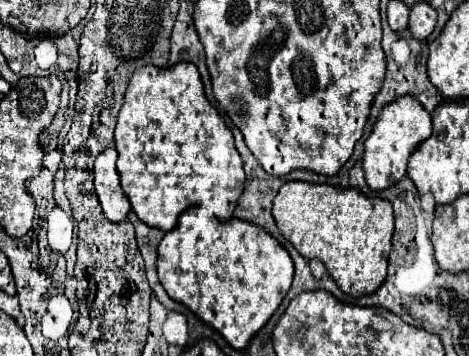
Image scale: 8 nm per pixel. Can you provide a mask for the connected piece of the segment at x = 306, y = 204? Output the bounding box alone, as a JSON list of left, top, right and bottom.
[273,182,393,296]

